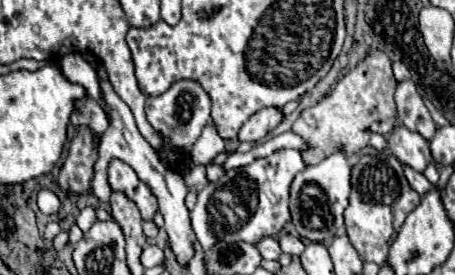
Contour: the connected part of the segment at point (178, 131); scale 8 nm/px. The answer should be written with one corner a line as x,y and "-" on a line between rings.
182,79
178,83
172,83
168,91
156,97
146,99
146,117
150,125
156,131
162,131
164,135
170,137
172,145
182,151
190,153
192,145
200,137
200,131
210,123
210,97
202,89
202,85
194,79

